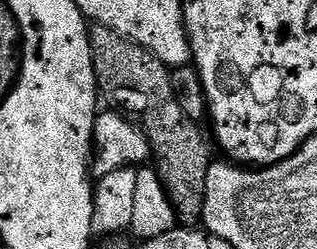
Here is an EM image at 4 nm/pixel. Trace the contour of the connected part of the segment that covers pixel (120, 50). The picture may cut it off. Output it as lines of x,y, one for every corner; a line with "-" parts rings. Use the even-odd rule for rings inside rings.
92,26
89,34
95,81
102,102
104,99
107,102
104,104
122,109
143,132
151,147
153,166
175,207
178,222
198,224
203,218
205,185
213,162
212,144
209,139
207,144
202,131
204,128
181,113
181,105
177,105
177,97
173,97
171,71
161,60
153,57
153,53
108,27

